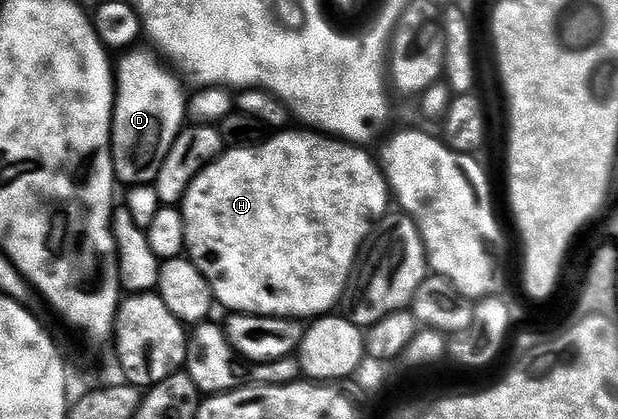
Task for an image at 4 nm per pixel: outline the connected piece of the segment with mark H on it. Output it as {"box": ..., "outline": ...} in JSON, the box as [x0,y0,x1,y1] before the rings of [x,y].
{"box":[179,130,391,318],"outline":[[[281,130],[270,135],[256,148],[230,148],[222,152],[221,157],[203,174],[199,174],[191,182],[184,200],[179,207],[185,223],[185,252],[193,265],[207,278],[213,291],[213,299],[230,313],[245,312],[249,316],[284,316],[286,318],[320,318],[332,313],[333,308],[342,303],[345,287],[349,284],[349,276],[353,272],[353,263],[359,259],[363,245],[368,241],[375,225],[390,211],[391,189],[385,173],[378,161],[368,156],[364,147],[338,140],[316,130],[300,130],[289,132]]]}

